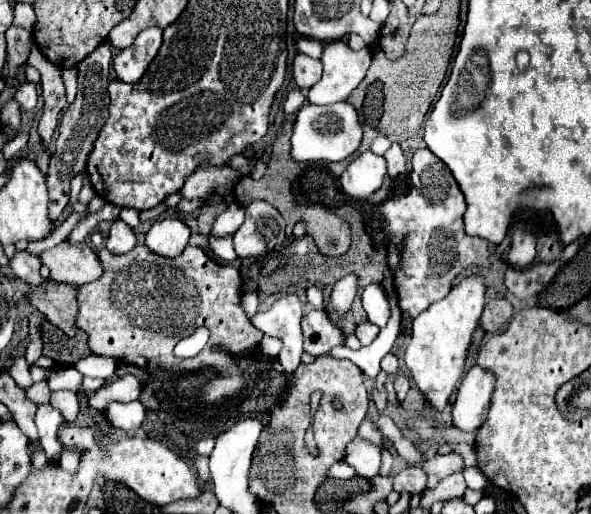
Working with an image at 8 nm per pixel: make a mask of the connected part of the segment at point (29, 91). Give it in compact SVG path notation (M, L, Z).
M25 83L23 89L19 89L17 93L17 101L21 111L33 111L37 105L37 87L35 83Z

